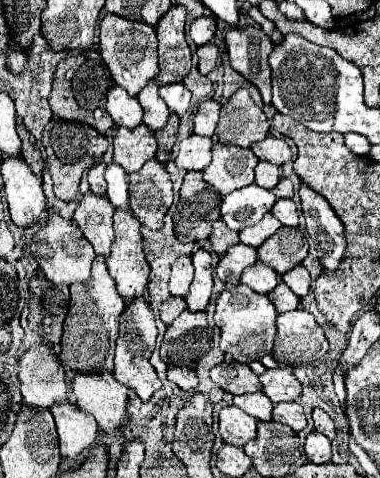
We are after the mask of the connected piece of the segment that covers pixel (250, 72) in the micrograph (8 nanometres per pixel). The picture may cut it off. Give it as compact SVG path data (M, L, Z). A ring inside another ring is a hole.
M246 26L230 30L226 34L226 46L230 66L236 72L240 72L246 80L250 80L254 86L258 86L264 104L270 104L272 72L268 56L274 48L272 40L258 26Z

